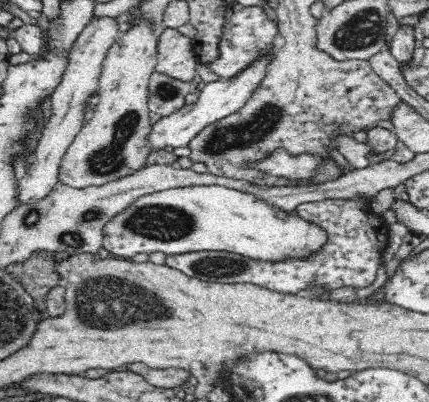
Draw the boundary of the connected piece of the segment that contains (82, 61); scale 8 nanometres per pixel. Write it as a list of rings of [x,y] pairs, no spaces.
[[[111,16],[93,18],[84,25],[79,37],[70,47],[67,54],[67,65],[58,86],[50,95],[52,114],[44,128],[42,136],[34,150],[34,162],[30,164],[27,173],[18,181],[18,203],[32,205],[48,196],[58,182],[58,171],[65,152],[72,144],[74,137],[80,132],[86,122],[85,108],[92,104],[92,96],[96,94],[99,85],[99,74],[102,61],[106,58],[109,46],[118,38],[123,30],[123,20]]]

